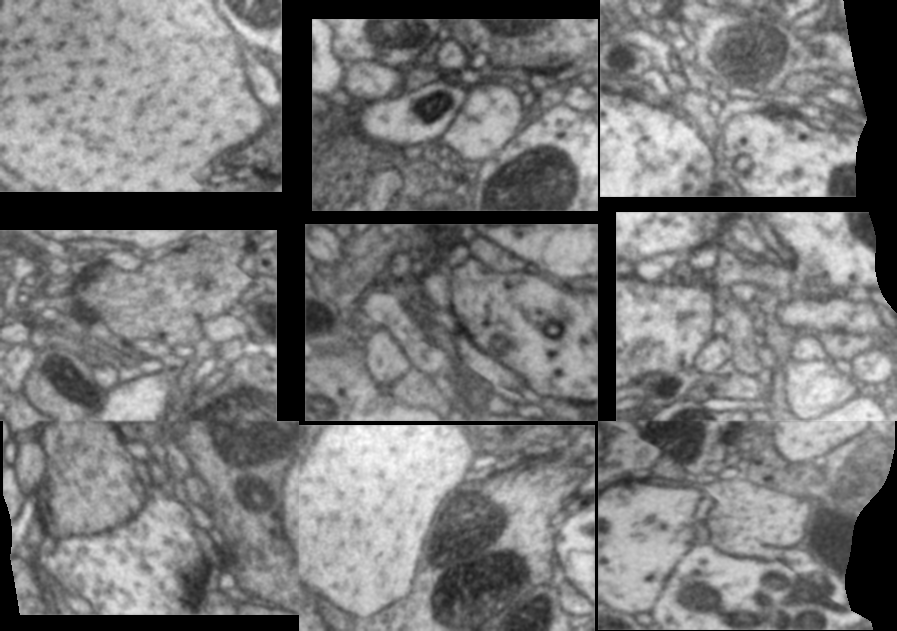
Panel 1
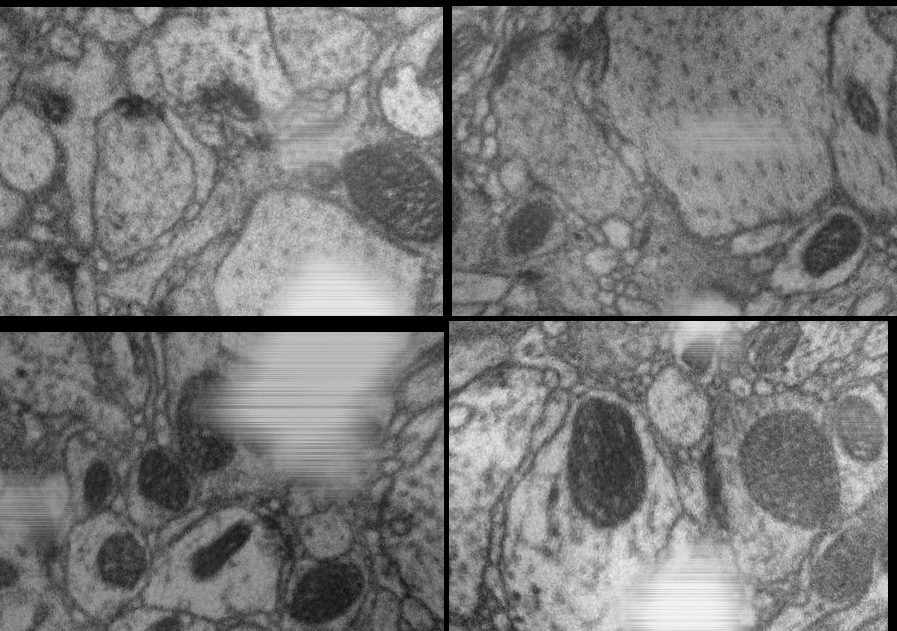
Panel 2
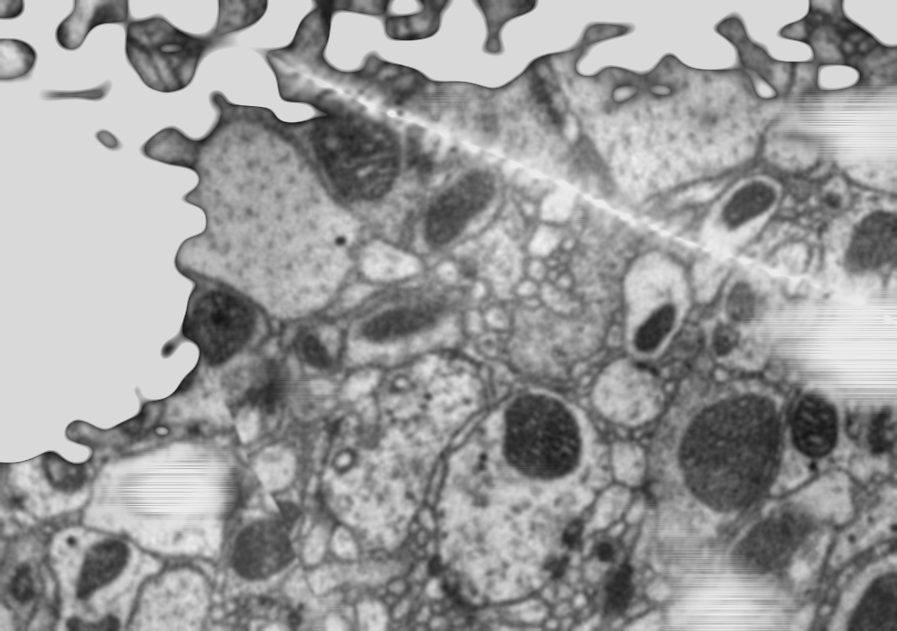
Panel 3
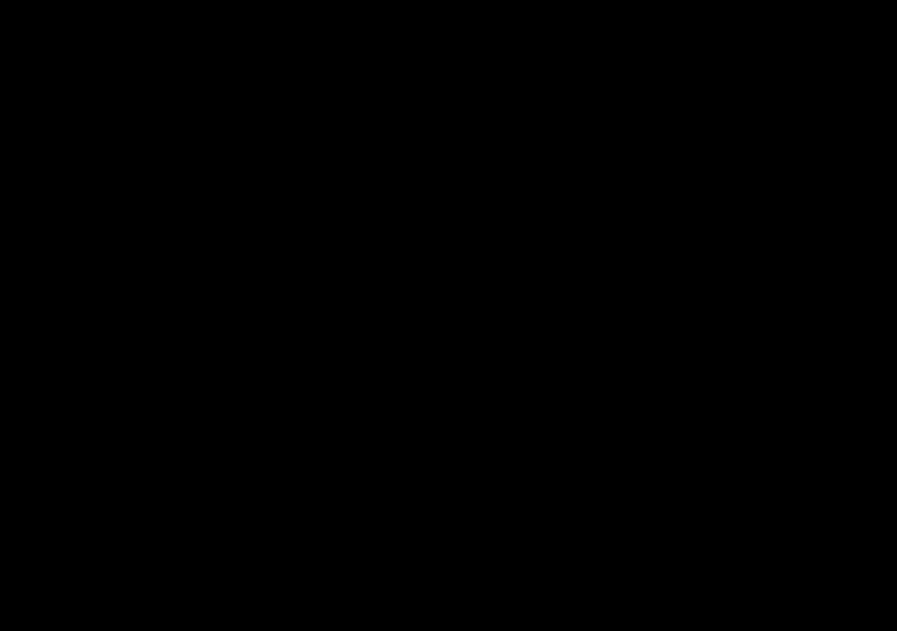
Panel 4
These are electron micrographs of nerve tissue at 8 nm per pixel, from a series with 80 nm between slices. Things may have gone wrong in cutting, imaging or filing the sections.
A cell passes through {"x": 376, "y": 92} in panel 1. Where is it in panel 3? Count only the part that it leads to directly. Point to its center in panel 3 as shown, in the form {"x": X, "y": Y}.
{"x": 710, "y": 271}

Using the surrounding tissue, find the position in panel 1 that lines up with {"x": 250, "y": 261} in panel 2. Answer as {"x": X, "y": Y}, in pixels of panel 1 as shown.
{"x": 344, "y": 582}

